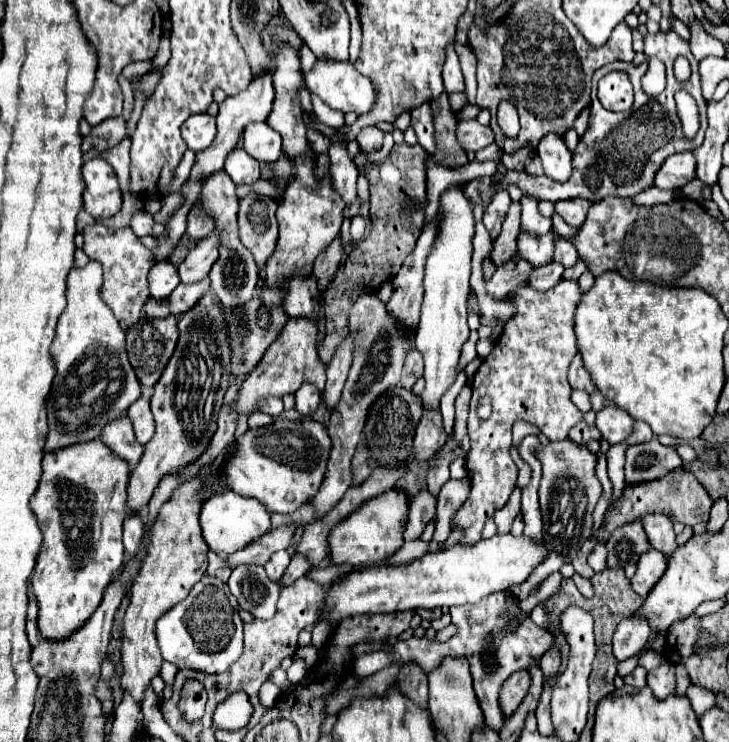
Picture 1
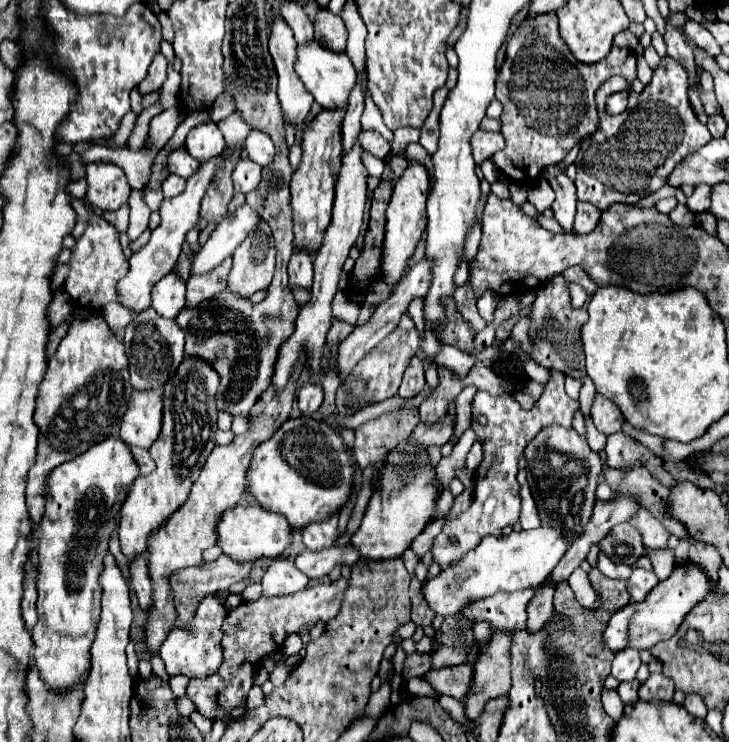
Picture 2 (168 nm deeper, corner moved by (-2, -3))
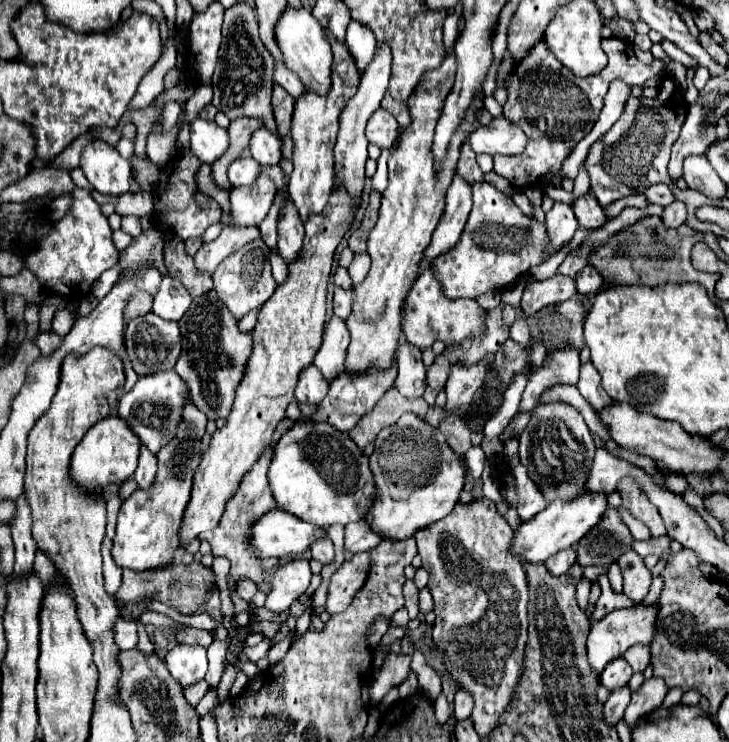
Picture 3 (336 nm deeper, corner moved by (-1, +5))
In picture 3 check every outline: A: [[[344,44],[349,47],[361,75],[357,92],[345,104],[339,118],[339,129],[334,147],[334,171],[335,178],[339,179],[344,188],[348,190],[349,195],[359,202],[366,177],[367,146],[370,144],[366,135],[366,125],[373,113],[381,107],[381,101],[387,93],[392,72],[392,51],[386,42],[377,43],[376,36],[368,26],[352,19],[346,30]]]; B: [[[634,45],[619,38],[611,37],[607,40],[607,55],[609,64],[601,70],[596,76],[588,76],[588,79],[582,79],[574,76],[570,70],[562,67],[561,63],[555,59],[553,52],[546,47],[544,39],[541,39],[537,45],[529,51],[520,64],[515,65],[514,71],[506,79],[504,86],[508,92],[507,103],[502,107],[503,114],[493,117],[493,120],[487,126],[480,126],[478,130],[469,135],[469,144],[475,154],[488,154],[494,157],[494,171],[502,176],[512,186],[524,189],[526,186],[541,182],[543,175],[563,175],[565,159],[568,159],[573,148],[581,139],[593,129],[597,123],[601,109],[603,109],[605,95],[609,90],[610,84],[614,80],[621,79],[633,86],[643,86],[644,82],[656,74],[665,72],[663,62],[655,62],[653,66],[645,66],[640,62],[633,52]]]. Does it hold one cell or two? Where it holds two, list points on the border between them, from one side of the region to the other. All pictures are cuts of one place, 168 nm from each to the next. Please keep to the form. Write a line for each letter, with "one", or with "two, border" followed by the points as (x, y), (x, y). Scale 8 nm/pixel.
A: two, border (378, 43), (371, 58), (362, 73)
B: two, border (503, 113), (524, 132), (527, 141), (520, 154), (497, 154), (494, 157)

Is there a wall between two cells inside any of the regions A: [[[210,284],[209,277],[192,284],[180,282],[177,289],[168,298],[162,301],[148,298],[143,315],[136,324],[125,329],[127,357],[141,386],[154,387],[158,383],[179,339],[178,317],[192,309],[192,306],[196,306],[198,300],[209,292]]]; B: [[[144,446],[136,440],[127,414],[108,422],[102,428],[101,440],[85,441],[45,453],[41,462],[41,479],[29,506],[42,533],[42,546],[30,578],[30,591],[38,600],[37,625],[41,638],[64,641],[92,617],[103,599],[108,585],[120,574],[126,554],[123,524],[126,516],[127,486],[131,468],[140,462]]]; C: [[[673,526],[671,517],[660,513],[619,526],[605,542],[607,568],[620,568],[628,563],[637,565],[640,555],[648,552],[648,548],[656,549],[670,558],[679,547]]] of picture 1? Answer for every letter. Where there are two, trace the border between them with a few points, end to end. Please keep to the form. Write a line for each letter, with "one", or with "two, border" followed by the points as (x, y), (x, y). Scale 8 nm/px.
A: two, border (143, 314), (157, 317), (173, 314), (177, 317)
B: two, border (100, 440), (116, 453), (131, 467)
C: two, border (641, 520), (641, 525), (650, 547)

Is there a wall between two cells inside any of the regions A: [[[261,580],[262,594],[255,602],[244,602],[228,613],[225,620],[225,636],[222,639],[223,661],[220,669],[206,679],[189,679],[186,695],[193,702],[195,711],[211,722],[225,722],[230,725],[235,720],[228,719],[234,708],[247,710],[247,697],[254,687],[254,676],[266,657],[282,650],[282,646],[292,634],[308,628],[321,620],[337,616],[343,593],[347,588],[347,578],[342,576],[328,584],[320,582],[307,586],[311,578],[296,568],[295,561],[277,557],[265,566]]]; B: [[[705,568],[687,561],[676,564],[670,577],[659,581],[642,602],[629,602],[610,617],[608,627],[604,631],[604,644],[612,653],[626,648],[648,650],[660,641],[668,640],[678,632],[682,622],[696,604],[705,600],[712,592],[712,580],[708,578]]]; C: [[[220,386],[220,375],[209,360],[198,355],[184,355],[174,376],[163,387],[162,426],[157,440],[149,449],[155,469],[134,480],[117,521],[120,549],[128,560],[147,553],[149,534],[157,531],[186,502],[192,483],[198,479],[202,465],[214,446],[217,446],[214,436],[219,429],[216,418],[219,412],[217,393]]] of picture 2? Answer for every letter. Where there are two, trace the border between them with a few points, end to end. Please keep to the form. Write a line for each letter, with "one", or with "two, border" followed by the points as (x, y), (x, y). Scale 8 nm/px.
A: two, border (307, 586), (294, 593), (285, 595), (263, 595)
B: one
C: one

